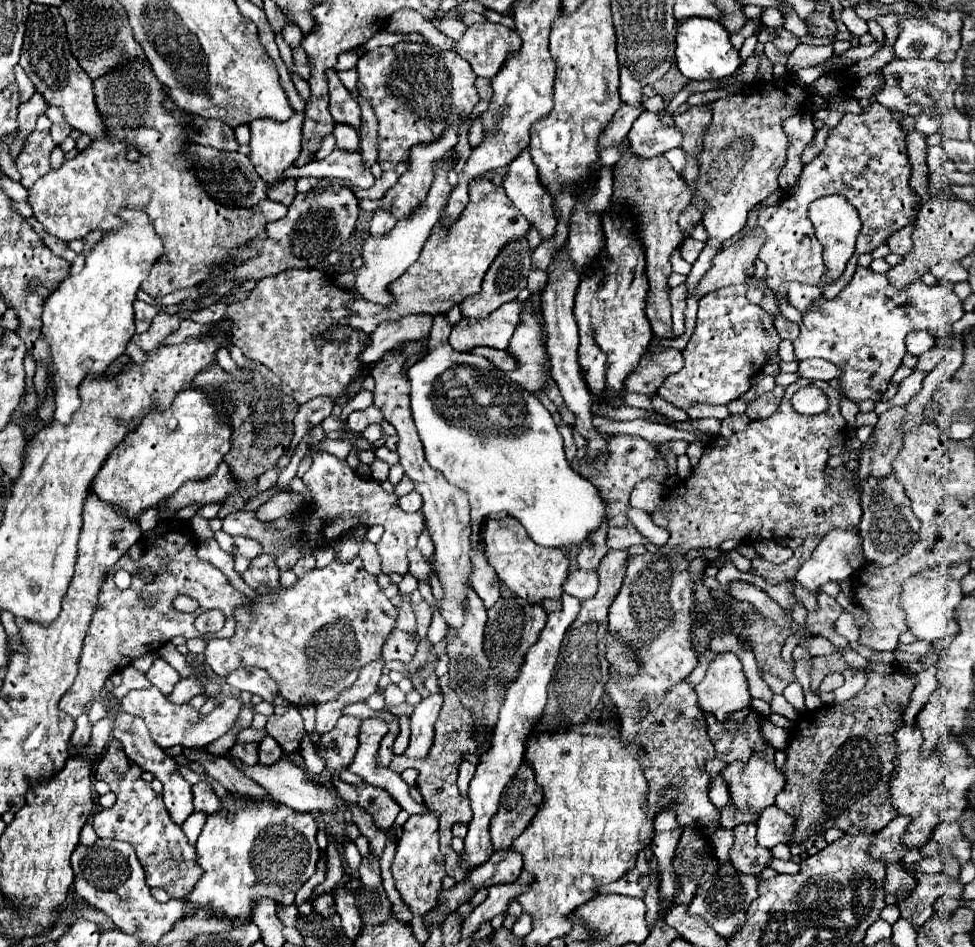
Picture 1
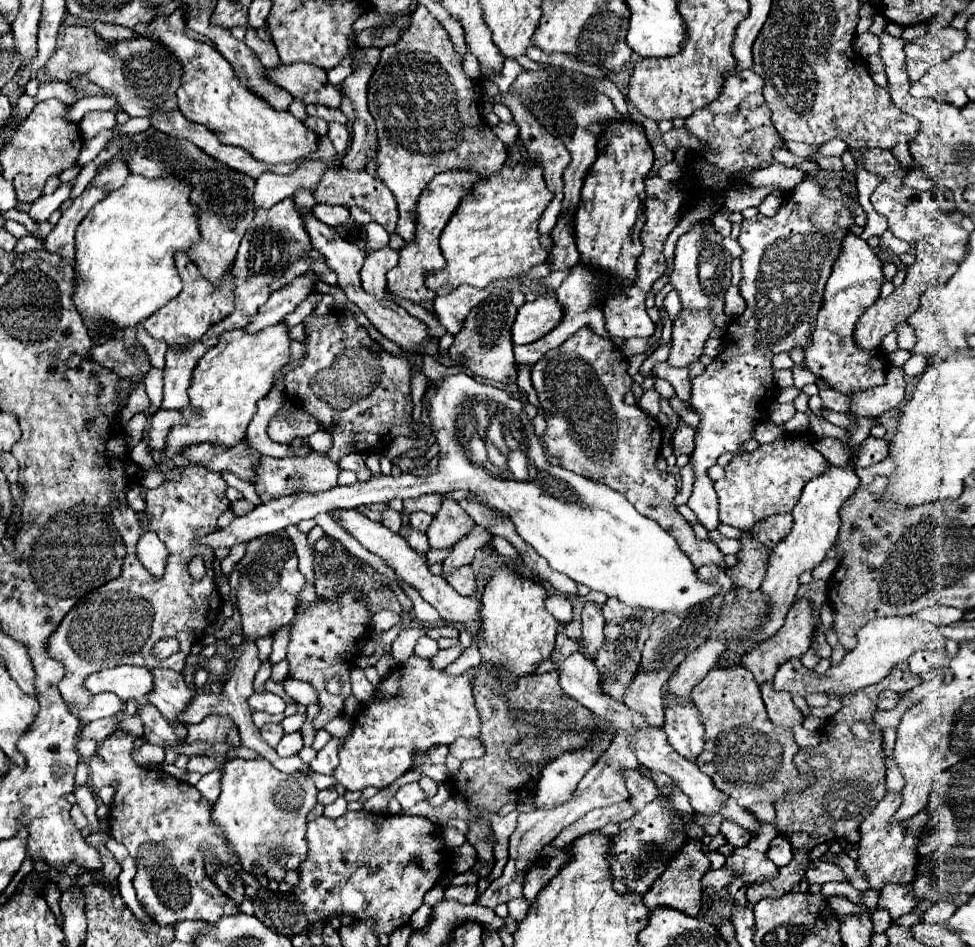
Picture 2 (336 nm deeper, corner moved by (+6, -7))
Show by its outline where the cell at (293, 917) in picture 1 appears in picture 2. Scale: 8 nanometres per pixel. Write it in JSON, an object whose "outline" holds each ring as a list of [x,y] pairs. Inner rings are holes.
{"outline":[[[240,870],[240,876],[242,876],[242,880],[244,880],[244,886],[246,886],[246,894],[248,894],[250,898],[256,898],[256,890],[260,888],[258,880],[256,880],[252,874],[244,872],[244,870]]]}

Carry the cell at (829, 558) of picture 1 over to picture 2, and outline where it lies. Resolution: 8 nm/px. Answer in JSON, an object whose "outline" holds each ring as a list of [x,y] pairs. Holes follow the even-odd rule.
{"outline":[[[796,598],[794,606],[788,610],[784,626],[774,636],[766,638],[756,648],[746,652],[746,656],[742,656],[742,666],[754,674],[754,680],[756,680],[758,686],[762,686],[766,682],[772,682],[778,666],[782,666],[784,662],[788,662],[792,658],[802,658],[808,652],[808,648],[812,644],[812,630],[814,630],[812,606],[808,604],[808,600],[798,600]]]}

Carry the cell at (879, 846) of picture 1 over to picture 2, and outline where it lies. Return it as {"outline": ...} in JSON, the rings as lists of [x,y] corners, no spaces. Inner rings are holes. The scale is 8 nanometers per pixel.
{"outline":[[[822,860],[810,862],[810,866],[806,868],[806,880],[808,880],[808,884],[824,884],[824,882],[832,882],[832,880],[848,882],[848,878],[844,876],[844,872],[838,866],[830,864],[830,862],[822,862]]]}

